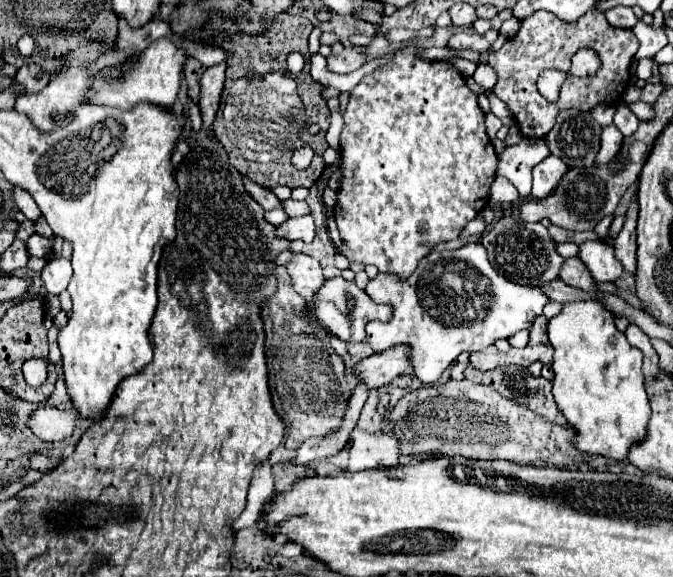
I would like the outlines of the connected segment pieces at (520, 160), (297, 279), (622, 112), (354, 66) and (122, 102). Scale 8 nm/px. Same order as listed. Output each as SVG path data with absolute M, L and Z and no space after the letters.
M522 138L516 146L506 146L504 152L498 156L498 176L504 176L510 184L516 186L520 196L530 196L532 182L516 182L516 178L530 178L534 164L544 160L550 154L542 140Z
M296 254L288 262L288 274L292 278L294 290L298 294L302 294L308 302L316 300L316 292L326 282L320 262L312 256L306 256L306 254Z
M622 104L616 108L616 114L614 114L614 126L624 134L624 136L630 136L636 132L638 128L638 118L634 116L634 112L630 112L628 104Z
M350 46L350 48L344 48L340 54L330 54L328 60L328 68L332 72L340 72L340 74L348 74L348 72L354 72L358 70L364 62L366 62L366 52L362 46Z
M160 38L152 42L144 52L128 58L125 62L106 67L94 78L94 96L90 98L92 104L114 106L120 110L130 110L138 102L154 104L160 108L172 108L176 100L176 92L180 88L180 76L184 66L186 54L174 42Z

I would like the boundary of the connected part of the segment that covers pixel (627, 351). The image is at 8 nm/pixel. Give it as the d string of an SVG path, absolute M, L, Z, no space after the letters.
M596 300L566 302L562 312L550 318L548 338L554 348L554 398L560 412L576 430L574 444L582 452L624 460L630 444L642 440L642 436L646 434L646 424L650 420L650 404L644 392L642 352L628 344L624 332L614 326L614 314Z

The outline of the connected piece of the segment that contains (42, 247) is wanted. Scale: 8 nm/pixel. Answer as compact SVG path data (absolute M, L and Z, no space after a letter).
M32 234L26 242L28 246L28 252L30 256L42 256L46 258L50 252L52 252L52 246L54 246L54 238L46 238L42 234Z

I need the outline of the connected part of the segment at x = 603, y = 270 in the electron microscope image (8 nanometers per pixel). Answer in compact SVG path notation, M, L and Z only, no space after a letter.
M588 240L580 246L578 256L598 282L614 282L624 272L622 264L614 256L614 246L608 242Z

